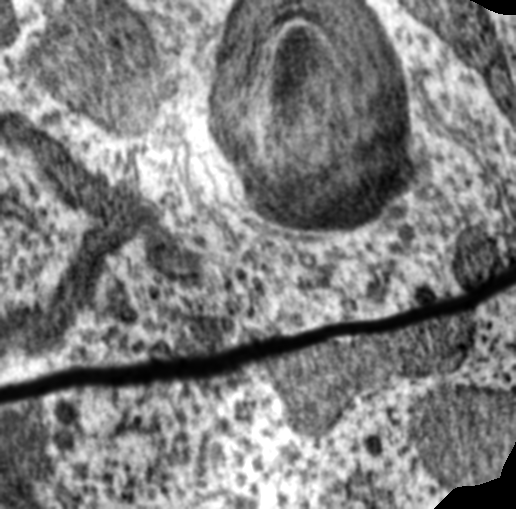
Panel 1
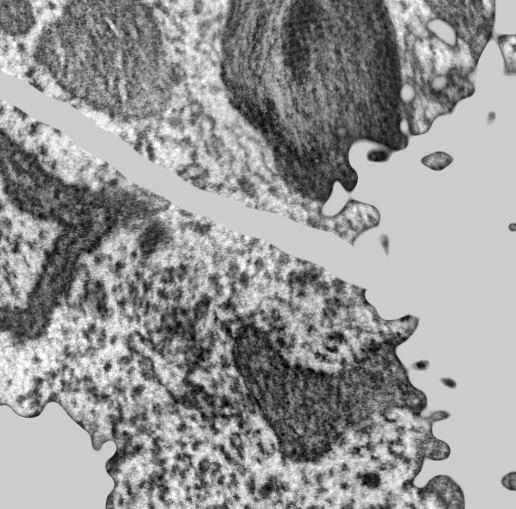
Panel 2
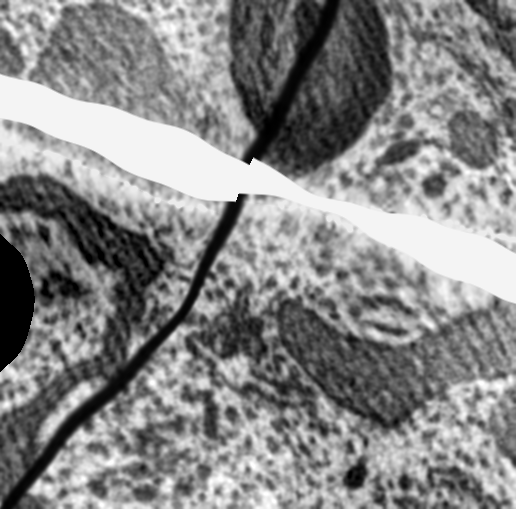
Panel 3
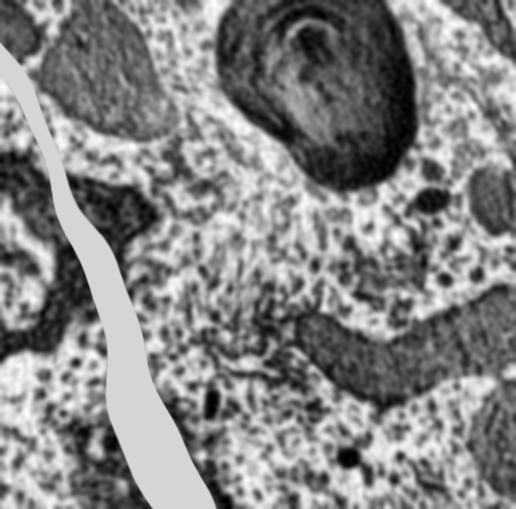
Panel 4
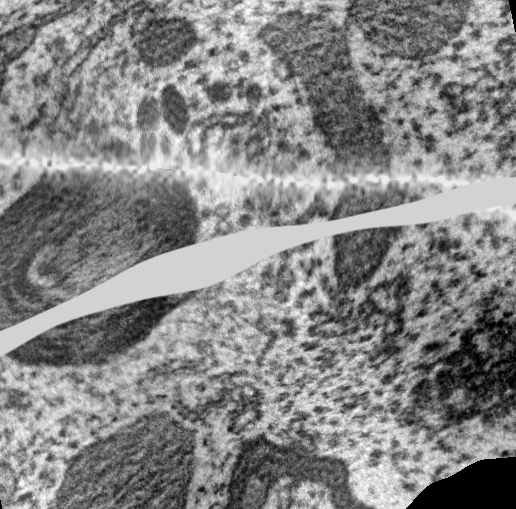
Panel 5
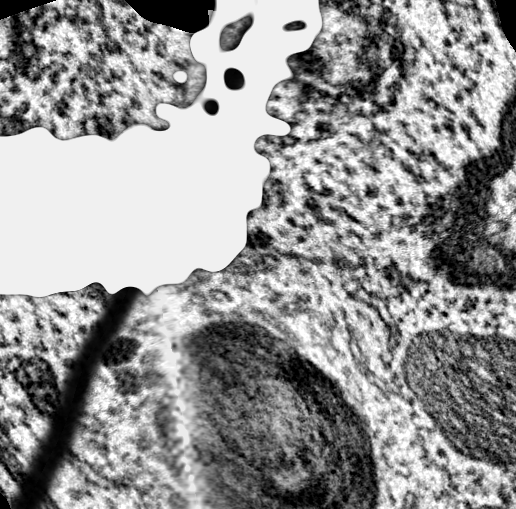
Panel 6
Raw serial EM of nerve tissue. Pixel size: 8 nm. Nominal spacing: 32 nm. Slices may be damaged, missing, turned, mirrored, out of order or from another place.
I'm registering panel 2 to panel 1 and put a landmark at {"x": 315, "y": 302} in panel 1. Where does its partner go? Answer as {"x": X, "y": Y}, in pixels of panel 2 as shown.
{"x": 298, "y": 299}

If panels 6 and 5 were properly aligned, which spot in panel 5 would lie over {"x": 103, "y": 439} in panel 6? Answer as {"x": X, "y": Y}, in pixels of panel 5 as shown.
{"x": 102, "y": 83}

